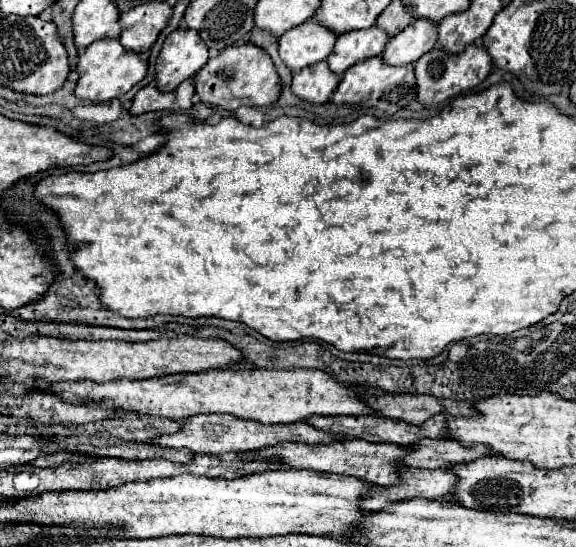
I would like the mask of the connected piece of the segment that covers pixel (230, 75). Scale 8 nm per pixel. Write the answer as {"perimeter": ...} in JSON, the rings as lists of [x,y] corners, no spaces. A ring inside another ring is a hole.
{"perimeter":[[[252,43],[232,45],[222,49],[218,57],[210,59],[196,73],[194,85],[196,85],[196,95],[202,99],[202,103],[210,103],[214,107],[222,107],[228,111],[234,111],[240,105],[250,105],[250,107],[272,105],[280,97],[280,77],[276,75],[276,67],[268,51]]]}

